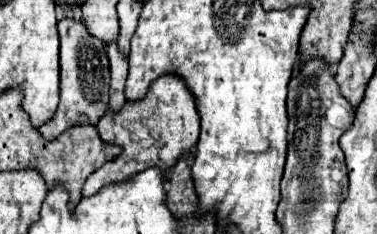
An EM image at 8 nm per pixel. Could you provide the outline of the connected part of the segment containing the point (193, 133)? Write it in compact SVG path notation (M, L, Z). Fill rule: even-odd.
M164 75L152 83L148 95L142 101L126 103L120 113L106 111L96 129L102 141L120 145L124 151L118 159L102 165L86 179L82 185L82 197L96 195L100 187L106 187L110 183L130 179L130 175L146 171L144 167L162 167L162 171L170 171L170 167L182 159L182 151L194 151L200 135L200 117L196 113L192 93L186 91L186 83L176 75Z

